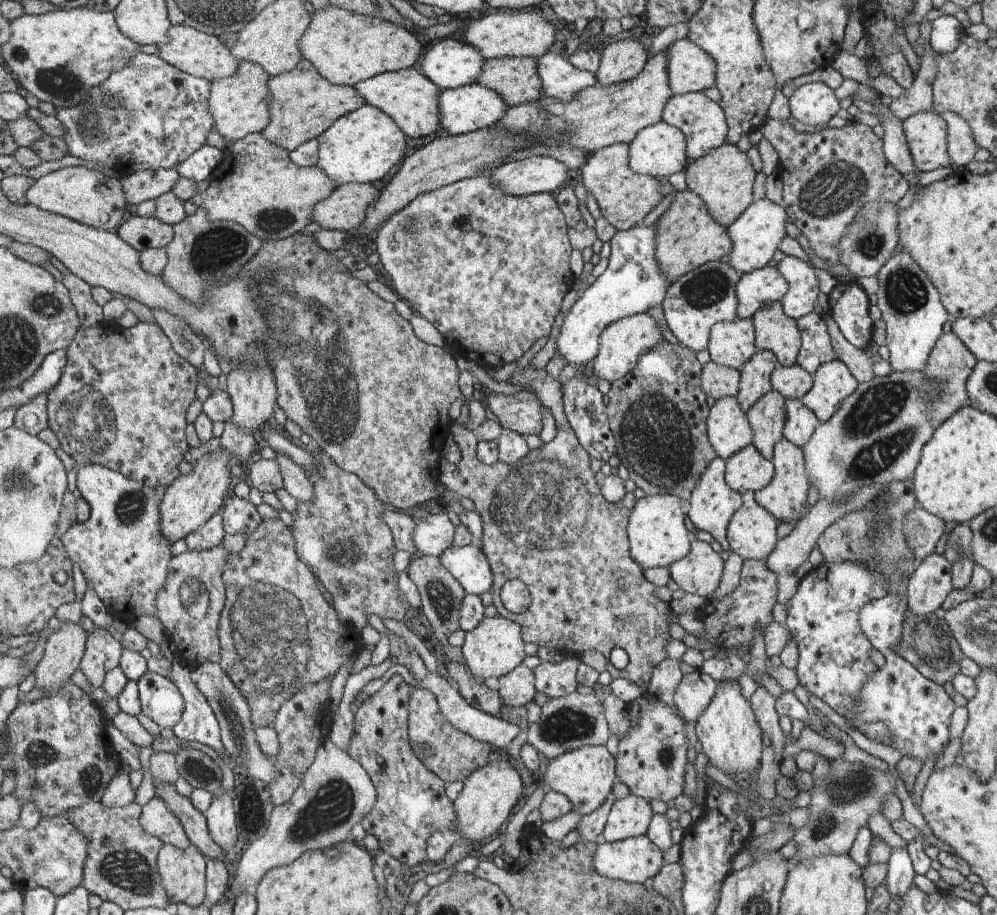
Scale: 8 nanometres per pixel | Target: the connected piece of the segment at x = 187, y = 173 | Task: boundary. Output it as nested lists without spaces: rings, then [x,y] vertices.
[[[203,145],[186,161],[177,165],[175,170],[181,178],[187,178],[198,183],[206,180],[222,162],[223,152],[213,146]]]

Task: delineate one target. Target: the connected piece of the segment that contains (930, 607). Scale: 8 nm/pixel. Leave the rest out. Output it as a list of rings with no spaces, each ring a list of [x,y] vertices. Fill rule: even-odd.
[[[929,554],[909,575],[905,590],[908,609],[917,616],[935,613],[951,590],[950,563],[943,555]]]

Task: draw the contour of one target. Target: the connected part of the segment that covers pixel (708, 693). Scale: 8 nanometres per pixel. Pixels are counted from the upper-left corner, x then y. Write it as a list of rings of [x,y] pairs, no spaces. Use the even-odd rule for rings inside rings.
[[[699,670],[682,676],[672,695],[672,706],[685,721],[697,720],[703,708],[711,702],[717,690],[717,682]]]

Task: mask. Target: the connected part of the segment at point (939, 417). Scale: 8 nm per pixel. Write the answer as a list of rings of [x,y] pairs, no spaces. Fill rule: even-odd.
[[[953,332],[939,336],[927,358],[923,372],[925,378],[923,378],[921,386],[919,386],[919,396],[923,398],[923,402],[927,406],[929,424],[933,428],[939,426],[949,416],[955,414],[957,408],[959,406],[963,407],[965,401],[968,400],[965,382],[967,382],[967,378],[977,362],[975,356],[959,342],[959,338]]]

